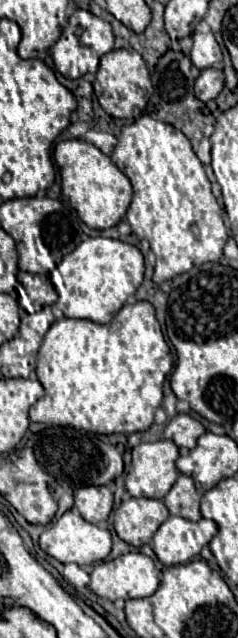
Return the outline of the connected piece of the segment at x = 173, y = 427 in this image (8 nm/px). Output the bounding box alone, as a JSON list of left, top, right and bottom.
[164,414,204,448]

